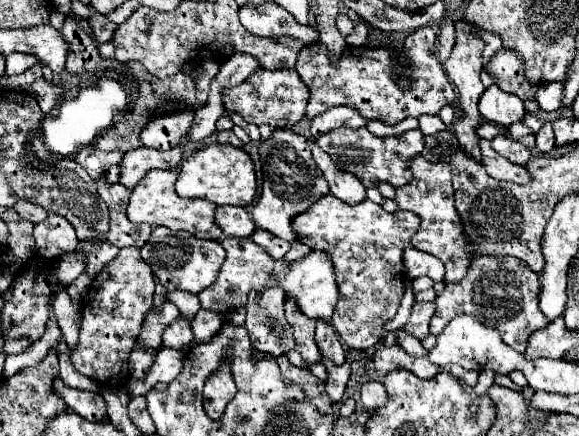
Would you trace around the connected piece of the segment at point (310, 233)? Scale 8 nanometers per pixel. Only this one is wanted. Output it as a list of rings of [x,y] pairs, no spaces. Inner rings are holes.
[[[331,194],[323,196],[317,204],[313,204],[305,214],[293,218],[293,230],[297,232],[299,242],[311,246],[311,250],[327,250],[333,258],[335,276],[339,284],[339,300],[331,318],[333,328],[339,332],[341,340],[355,350],[367,350],[381,342],[385,324],[397,314],[401,298],[403,298],[403,282],[405,282],[405,266],[403,252],[411,246],[413,234],[417,234],[421,226],[421,218],[409,210],[397,210],[393,214],[385,212],[379,204],[371,200],[363,200],[359,204],[347,204]]]

